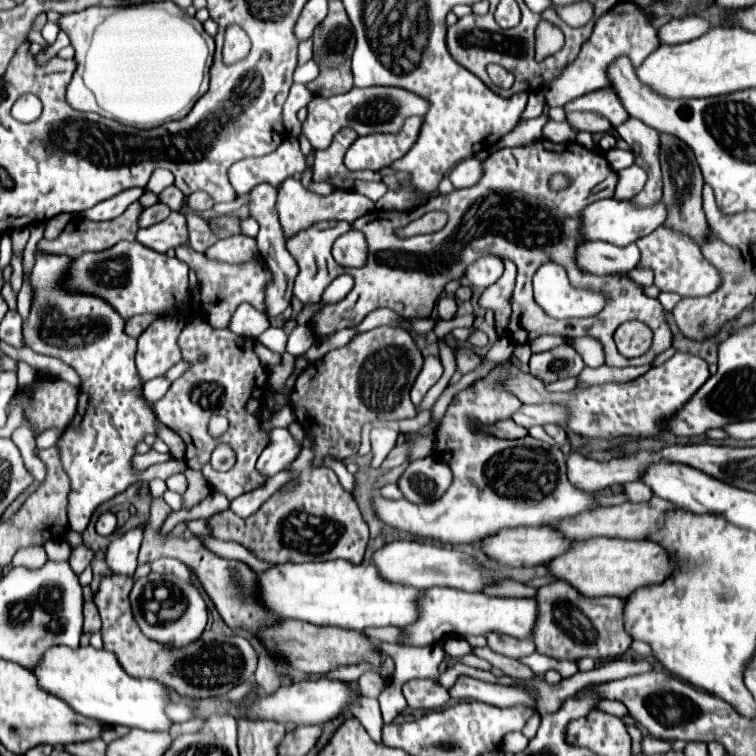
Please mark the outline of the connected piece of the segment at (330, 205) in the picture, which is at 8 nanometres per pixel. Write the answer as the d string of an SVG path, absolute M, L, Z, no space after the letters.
M289 178L289 180L285 180L279 186L279 196L277 196L275 208L277 208L277 214L279 214L283 236L291 238L297 232L307 230L313 224L323 222L323 220L345 220L345 222L353 224L353 220L357 220L359 216L363 216L369 210L373 210L375 204L369 198L365 198L361 194L355 194L355 192L341 192L341 190L337 190L337 192L329 194L329 196L319 196L319 194L307 190L299 180Z

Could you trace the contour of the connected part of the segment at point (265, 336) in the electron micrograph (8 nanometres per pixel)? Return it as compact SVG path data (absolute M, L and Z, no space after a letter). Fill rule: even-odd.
M269 328L259 336L259 342L265 344L269 350L275 350L279 354L285 352L285 342L287 342L287 334L283 332L283 328Z

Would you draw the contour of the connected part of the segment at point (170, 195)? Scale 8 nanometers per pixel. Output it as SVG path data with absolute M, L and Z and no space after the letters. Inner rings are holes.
M167 186L161 194L159 194L159 200L163 204L167 204L173 212L179 212L181 206L183 206L183 192L177 188L177 186Z

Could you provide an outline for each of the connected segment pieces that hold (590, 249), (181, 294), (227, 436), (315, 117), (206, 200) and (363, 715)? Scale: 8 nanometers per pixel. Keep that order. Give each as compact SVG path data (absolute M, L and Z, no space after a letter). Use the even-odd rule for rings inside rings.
M583 242L575 254L575 264L581 266L583 272L591 274L621 274L633 270L637 262L639 262L637 244L617 248L605 242Z
M119 242L103 252L85 252L75 256L69 286L107 300L125 320L145 312L157 312L159 316L175 314L181 300L189 296L185 262L145 248L141 242Z
M191 318L181 330L179 348L189 368L181 378L171 384L167 394L155 404L155 412L167 428L177 432L185 440L187 466L193 470L201 470L209 486L223 492L229 500L263 486L265 478L257 474L255 462L269 442L267 432L259 428L259 410L263 394L267 390L267 372L253 350L253 340L237 336L229 330L215 330L201 318ZM201 354L207 354L205 362L199 360ZM213 414L221 414L229 420L227 432L217 440L207 434L207 422ZM219 442L229 444L237 456L229 472L217 472L209 462L211 452Z
M373 86L373 88L353 88L345 94L337 94L331 98L313 96L307 104L307 120L303 122L303 134L311 140L311 146L323 150L331 144L333 136L341 128L353 128L359 136L367 136L373 132L399 132L405 118L409 116L425 116L429 110L427 100L421 100L413 92L405 92L403 88L393 86Z
M195 192L195 194L189 196L187 208L193 210L193 212L205 212L205 210L211 210L213 204L215 204L215 202L211 200L209 194L205 194L205 192Z
M365 698L361 700L361 708L349 708L349 712L365 726L367 734L381 744L381 728L383 728L383 718L379 710L379 702L375 698Z

